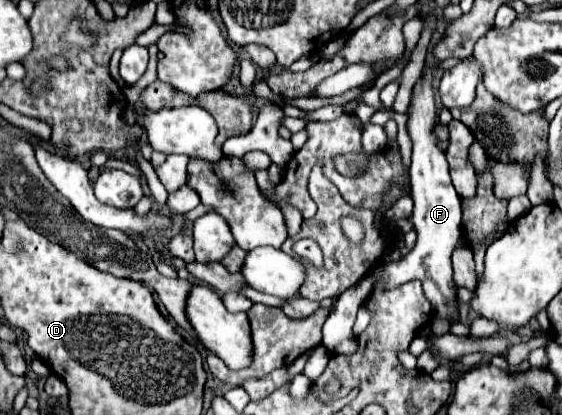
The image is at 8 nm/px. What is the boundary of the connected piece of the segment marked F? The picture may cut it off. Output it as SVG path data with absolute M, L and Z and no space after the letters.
M427 59L427 65L413 85L407 133L413 143L411 155L411 199L415 203L411 223L417 231L417 243L401 261L383 263L381 273L373 283L373 291L383 285L383 291L391 291L411 279L423 281L423 289L427 299L433 305L437 317L451 321L451 305L453 305L453 269L451 269L451 253L461 235L461 197L457 195L451 177L449 165L445 159L445 151L439 147L439 137L435 133L437 127L437 107L435 107L435 91L433 91L435 65Z

